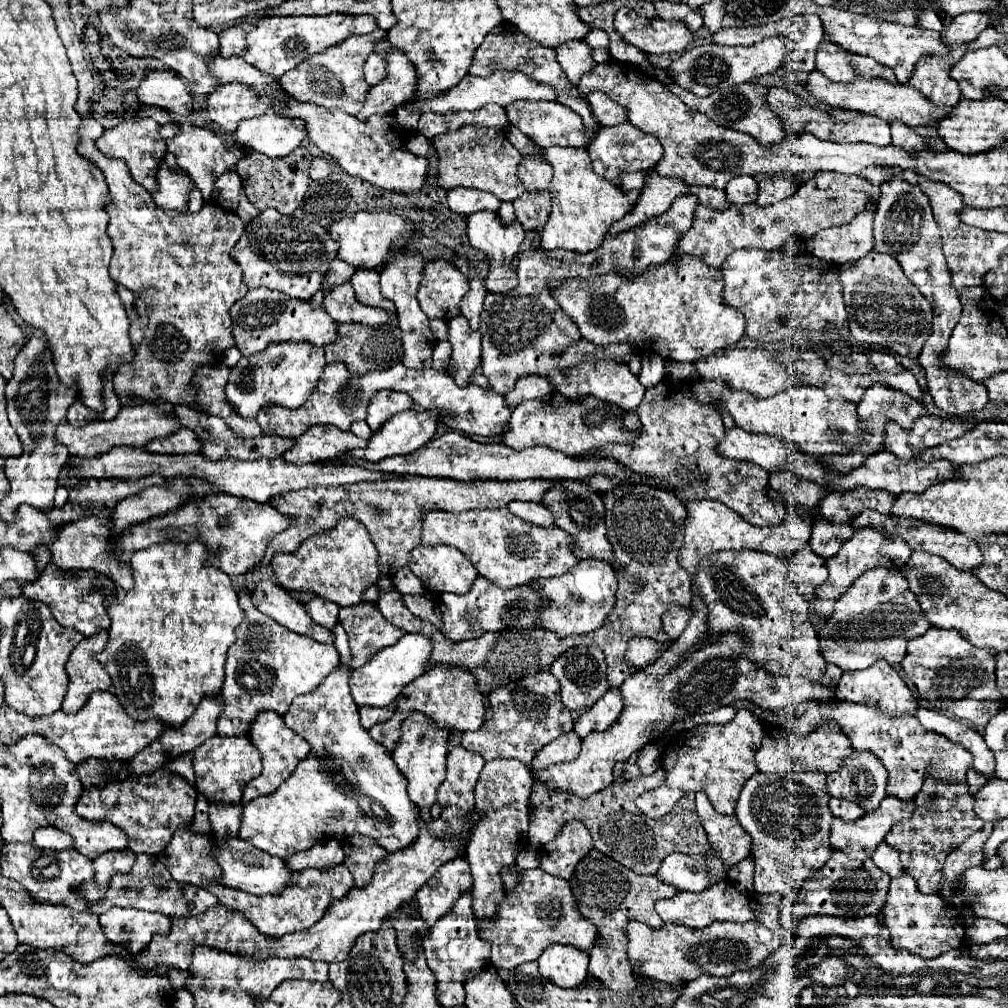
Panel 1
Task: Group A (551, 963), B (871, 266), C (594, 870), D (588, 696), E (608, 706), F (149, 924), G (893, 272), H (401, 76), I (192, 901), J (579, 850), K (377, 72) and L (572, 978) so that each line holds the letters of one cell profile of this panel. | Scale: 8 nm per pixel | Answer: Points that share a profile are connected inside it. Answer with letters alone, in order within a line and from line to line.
A L
B G
C
D
E
F
H
I
J
K

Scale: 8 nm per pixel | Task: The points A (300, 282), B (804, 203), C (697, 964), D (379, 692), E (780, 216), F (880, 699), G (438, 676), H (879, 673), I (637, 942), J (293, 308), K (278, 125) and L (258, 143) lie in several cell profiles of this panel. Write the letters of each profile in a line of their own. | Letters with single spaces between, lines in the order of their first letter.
A
B E
C I
D
F H
G
J
K L

